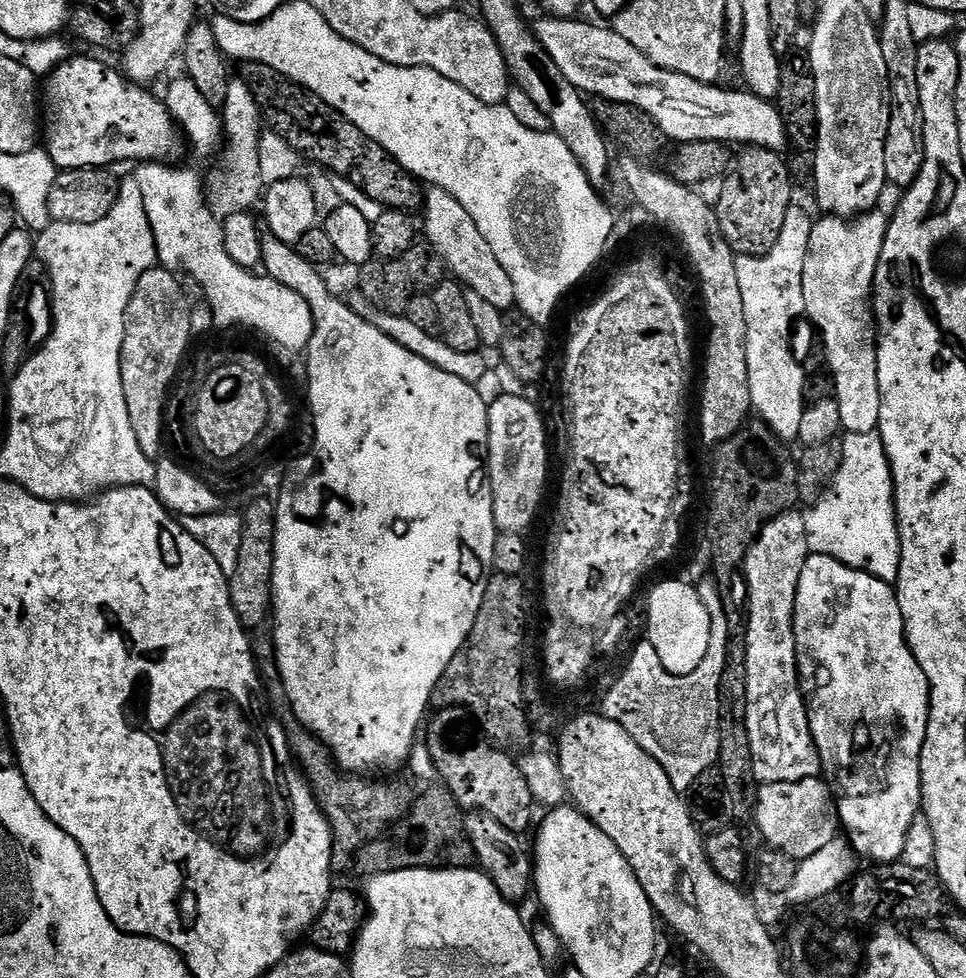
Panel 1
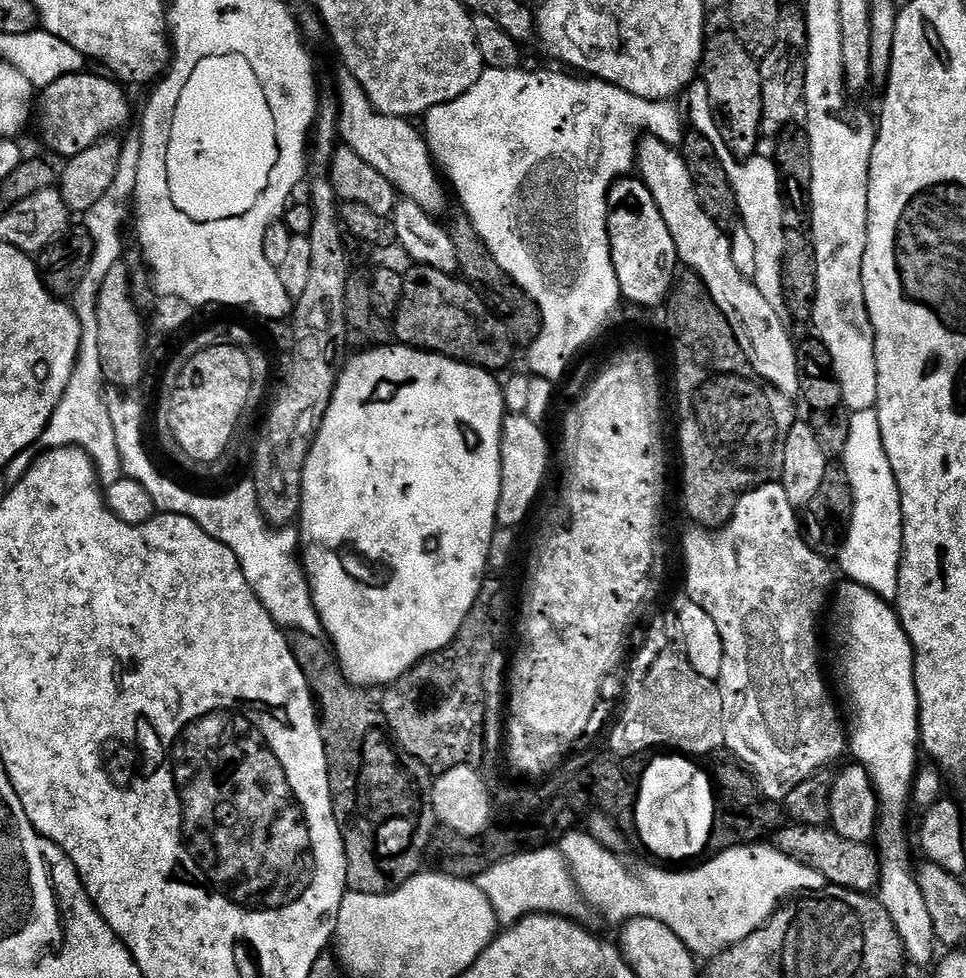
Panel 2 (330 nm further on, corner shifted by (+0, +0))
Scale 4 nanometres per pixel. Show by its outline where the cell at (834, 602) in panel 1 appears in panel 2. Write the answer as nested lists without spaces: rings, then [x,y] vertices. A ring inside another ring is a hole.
[[[844,582],[844,585],[841,586],[840,589],[837,587],[835,589],[834,595],[831,597],[830,600],[830,612],[832,608],[832,617],[828,620],[828,640],[830,643],[832,643],[832,680],[834,683],[837,684],[838,687],[840,687],[840,696],[842,699],[844,699],[844,704],[846,707],[849,708],[850,711],[852,711],[852,728],[850,724],[850,756],[852,752],[851,759],[855,761],[855,763],[858,763],[861,765],[861,767],[864,768],[866,774],[868,775],[868,779],[871,781],[872,789],[876,792],[876,798],[878,801],[878,841],[880,840],[880,848],[878,847],[878,899],[880,901],[880,904],[884,908],[885,914],[889,916],[889,918],[892,919],[892,925],[896,927],[897,932],[900,933],[900,942],[904,946],[904,951],[907,953],[909,957],[916,956],[919,954],[919,952],[928,952],[932,948],[932,944],[934,945],[934,933],[932,930],[932,919],[930,918],[930,914],[928,913],[928,904],[924,901],[924,895],[920,892],[920,886],[917,882],[917,879],[914,877],[914,868],[912,872],[912,868],[910,865],[908,865],[908,844],[906,841],[904,841],[904,815],[908,812],[908,800],[910,804],[910,797],[913,795],[914,792],[914,779],[915,775],[918,771],[918,763],[916,764],[916,752],[918,756],[918,749],[920,748],[920,703],[918,702],[916,698],[916,679],[912,676],[912,669],[914,667],[914,657],[912,654],[912,644],[908,641],[908,635],[904,633],[904,628],[900,625],[900,618],[896,614],[895,607],[885,597],[879,596],[877,592],[871,592],[870,589],[868,589],[866,586],[862,586],[861,584],[854,584],[851,582]]]

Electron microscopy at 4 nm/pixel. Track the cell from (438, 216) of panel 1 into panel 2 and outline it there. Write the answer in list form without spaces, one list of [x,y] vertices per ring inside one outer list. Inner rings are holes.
[[[341,76],[336,113],[339,143],[358,154],[358,158],[362,158],[362,162],[369,169],[373,168],[382,179],[389,180],[404,195],[401,197],[407,203],[418,205],[433,218],[439,217],[438,214],[446,204],[443,196],[445,185],[438,175],[437,165],[429,153],[428,141],[424,139],[421,129],[417,125],[415,128],[412,125],[415,123],[409,122],[403,116],[387,116],[377,112],[366,98],[360,83],[353,76]]]

